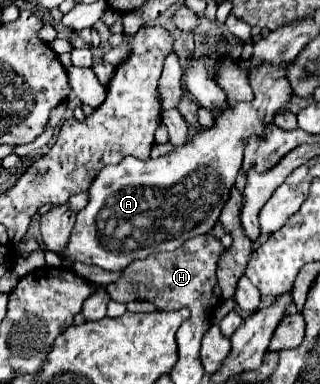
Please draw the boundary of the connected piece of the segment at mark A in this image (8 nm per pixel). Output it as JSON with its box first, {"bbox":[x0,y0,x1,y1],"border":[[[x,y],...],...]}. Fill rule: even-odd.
{"bbox":[58,61,292,271],"border":[[[290,61],[282,63],[258,63],[250,69],[248,81],[254,91],[254,99],[250,103],[236,103],[228,105],[216,119],[210,129],[204,129],[196,133],[186,145],[172,149],[170,153],[158,157],[158,159],[134,159],[124,157],[116,165],[106,165],[90,185],[88,193],[88,205],[78,211],[72,235],[64,251],[58,255],[62,259],[68,259],[70,263],[88,263],[96,265],[106,271],[124,271],[132,261],[146,259],[148,255],[162,253],[162,251],[176,251],[192,237],[204,235],[214,229],[222,207],[226,205],[226,199],[230,197],[230,189],[236,183],[238,169],[242,165],[242,153],[250,137],[264,137],[264,131],[268,125],[272,125],[276,113],[284,109],[284,105],[290,101],[292,87],[286,77]]]}

